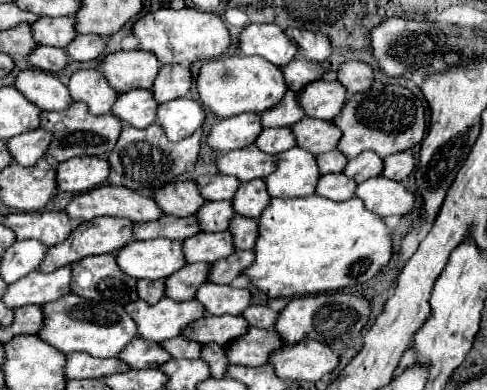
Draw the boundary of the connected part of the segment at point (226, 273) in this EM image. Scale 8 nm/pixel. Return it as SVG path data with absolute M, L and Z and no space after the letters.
M235 251L235 253L231 253L231 257L211 263L211 277L207 281L221 283L221 285L231 283L253 261L253 257L255 257L253 251Z

